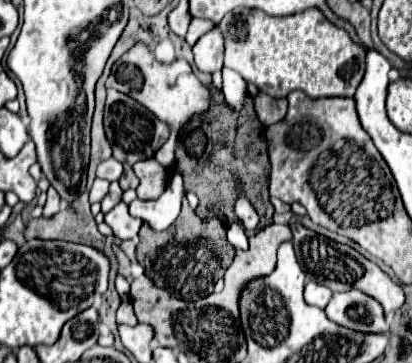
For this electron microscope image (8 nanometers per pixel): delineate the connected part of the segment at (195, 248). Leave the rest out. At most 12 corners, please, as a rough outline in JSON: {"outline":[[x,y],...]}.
{"outline":[[183,200],[163,232],[143,224],[137,260],[181,300],[213,290],[233,248],[219,218]]}

